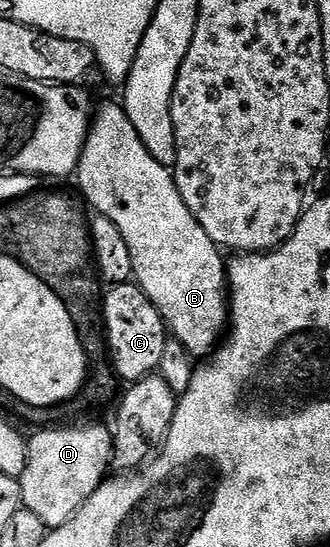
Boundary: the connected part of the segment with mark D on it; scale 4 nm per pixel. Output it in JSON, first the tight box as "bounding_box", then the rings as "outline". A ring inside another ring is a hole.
{"bounding_box":[18,425,113,530],"outline":[[[72,425],[67,427],[44,427],[26,441],[28,458],[24,473],[18,480],[23,508],[34,511],[38,519],[49,530],[62,527],[82,506],[98,491],[98,487],[109,476],[110,466],[113,464],[112,435],[113,430],[104,425]]]}

